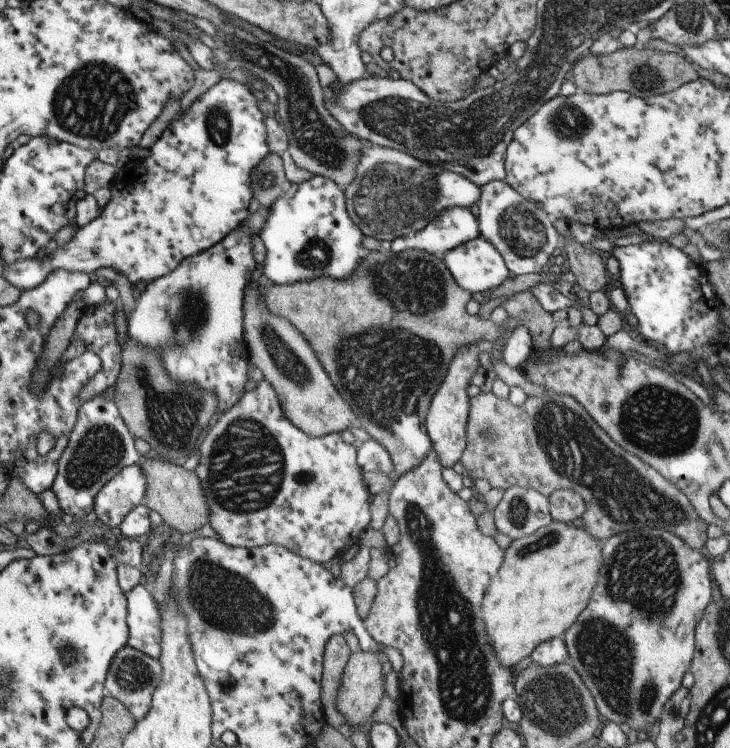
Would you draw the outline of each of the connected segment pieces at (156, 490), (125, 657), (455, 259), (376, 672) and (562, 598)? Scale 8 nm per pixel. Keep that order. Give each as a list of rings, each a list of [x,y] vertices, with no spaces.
[[[141,457],[138,462],[145,472],[147,487],[146,500],[143,502],[150,510],[158,512],[161,518],[181,534],[196,532],[209,523],[209,506],[200,484],[199,476],[188,471],[175,462],[160,457],[146,460]]]
[[[126,645],[112,659],[105,684],[106,693],[116,697],[137,720],[142,720],[151,707],[152,693],[159,685],[161,666],[158,659]]]
[[[484,237],[447,250],[441,257],[455,281],[472,294],[494,290],[512,276],[498,249]]]
[[[361,650],[352,654],[344,669],[340,690],[337,692],[337,709],[345,716],[347,724],[364,724],[371,718],[384,696],[385,677],[382,673],[382,662],[375,652]]]
[[[552,520],[546,526],[539,528],[536,532],[529,534],[528,536],[514,539],[510,546],[505,550],[505,557],[502,561],[501,567],[498,572],[492,577],[488,590],[486,591],[483,604],[482,604],[482,616],[484,617],[485,629],[492,646],[494,647],[497,659],[506,667],[512,667],[531,652],[540,646],[547,640],[559,637],[576,622],[576,619],[580,616],[580,613],[588,606],[590,597],[592,596],[595,586],[598,584],[600,576],[600,565],[603,561],[603,548],[602,542],[598,542],[589,532],[584,528],[577,528],[572,523],[563,523],[560,521]]]

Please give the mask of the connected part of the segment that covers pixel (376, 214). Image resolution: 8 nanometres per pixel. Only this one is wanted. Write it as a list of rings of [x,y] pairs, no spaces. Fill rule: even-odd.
[[[364,143],[361,148],[360,158],[356,165],[354,180],[344,188],[348,216],[358,226],[360,232],[372,236],[376,240],[393,241],[402,235],[411,235],[421,231],[426,224],[436,218],[445,208],[466,207],[470,208],[481,195],[481,187],[476,186],[465,176],[450,171],[445,167],[430,166],[421,163],[405,152],[392,150]]]

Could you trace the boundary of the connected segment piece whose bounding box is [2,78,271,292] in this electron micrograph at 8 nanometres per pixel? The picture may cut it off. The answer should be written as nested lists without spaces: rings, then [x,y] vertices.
[[[222,78],[218,83],[202,93],[192,105],[182,113],[170,121],[168,127],[163,130],[160,138],[149,148],[150,156],[145,159],[130,159],[128,164],[125,164],[118,169],[115,179],[110,184],[111,199],[101,210],[101,216],[90,221],[85,226],[80,226],[78,233],[74,235],[65,245],[57,248],[54,256],[48,259],[47,254],[42,263],[38,263],[36,257],[25,261],[16,261],[14,264],[6,265],[4,267],[3,275],[9,283],[16,285],[22,291],[35,289],[43,280],[56,269],[66,269],[69,271],[80,271],[85,273],[92,273],[101,266],[109,266],[114,268],[116,272],[124,274],[131,283],[136,285],[138,282],[151,283],[153,280],[158,280],[168,273],[171,273],[184,258],[197,255],[202,250],[208,250],[216,243],[219,243],[228,233],[232,232],[238,226],[241,226],[250,216],[249,204],[253,198],[253,190],[251,185],[252,170],[256,168],[257,164],[262,162],[263,158],[271,152],[268,144],[267,128],[265,125],[265,116],[258,108],[258,101],[250,88],[246,84],[242,84],[233,79]]]

